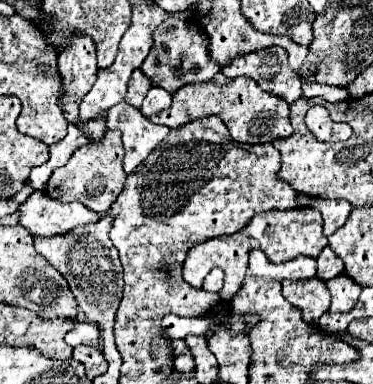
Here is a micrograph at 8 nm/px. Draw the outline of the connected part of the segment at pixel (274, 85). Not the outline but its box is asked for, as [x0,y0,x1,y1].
[222,47,302,103]

